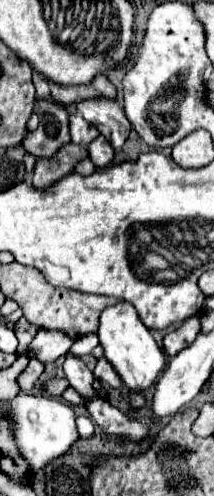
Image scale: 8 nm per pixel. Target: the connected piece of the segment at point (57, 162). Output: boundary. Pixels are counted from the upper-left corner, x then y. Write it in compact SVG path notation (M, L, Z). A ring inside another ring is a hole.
M75 143L63 145L63 149L59 149L59 153L55 153L53 157L37 159L33 185L35 187L47 187L47 185L55 183L57 179L71 173L73 167L85 157L87 157L87 151L81 145L75 145Z

